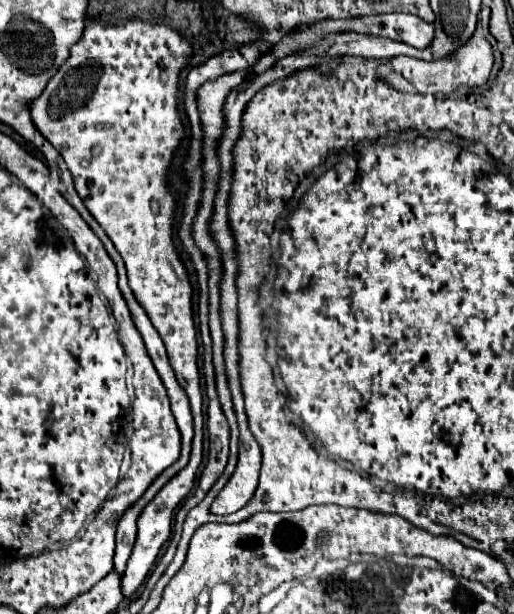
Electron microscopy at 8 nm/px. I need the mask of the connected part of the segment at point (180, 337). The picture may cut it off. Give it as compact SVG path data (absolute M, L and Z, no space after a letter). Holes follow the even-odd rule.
M87 16L87 18L85 18L83 36L71 46L71 52L69 52L69 54L71 54L71 56L61 64L61 68L57 70L57 74L47 82L43 94L39 94L35 100L29 102L31 120L33 120L35 128L37 128L37 130L39 130L39 132L41 132L51 144L53 144L53 148L63 156L63 160L67 162L69 172L71 172L71 176L73 176L75 190L77 190L79 198L83 198L83 202L85 202L87 210L91 212L91 216L101 224L101 228L107 232L107 236L113 240L117 252L121 254L121 258L123 258L123 262L125 262L125 266L127 266L129 286L131 286L135 298L137 298L137 300L141 302L141 306L147 310L147 314L149 314L153 326L155 326L157 332L161 334L161 338L163 338L163 342L165 342L165 348L167 348L167 354L169 354L169 362L171 362L171 366L173 366L173 370L175 370L175 374L177 374L179 384L185 388L185 392L187 392L187 396L189 396L191 412L193 412L193 418L195 418L195 438L193 438L191 462L189 462L189 464L187 464L187 466L185 466L175 478L171 478L171 482L167 482L167 486L163 486L163 490L159 490L159 494L157 494L157 496L145 506L145 512L139 516L139 522L137 522L137 526L139 526L137 542L135 542L135 546L133 546L133 554L131 554L131 558L129 558L129 562L127 562L127 570L125 570L125 574L121 576L121 592L123 592L125 598L129 598L129 596L133 596L133 594L137 592L137 588L143 584L143 580L147 578L149 570L153 568L155 558L157 558L161 546L167 542L167 538L169 538L169 534L171 534L171 518L173 518L173 510L175 510L175 508L187 498L187 494L191 492L191 488L193 488L193 484L195 484L197 470L199 470L199 466L201 466L201 462L203 462L203 396L201 396L201 378L199 378L199 366L197 366L197 332L195 332L193 308L191 308L193 288L191 288L191 282L189 282L189 274L187 274L187 270L185 270L185 264L183 264L183 260L181 260L181 256L177 254L177 248L175 248L175 244L173 244L173 218L175 218L175 208L177 208L177 198L179 198L179 194L177 194L177 190L169 184L169 176L167 176L167 174L169 174L169 168L171 168L171 162L173 162L173 158L175 158L175 152L177 152L177 148L179 148L179 144L181 144L181 140L183 140L183 132L185 132L183 122L181 122L181 116L179 116L179 110L177 110L177 90L179 90L179 74L181 74L183 68L189 66L189 58L193 56L193 46L191 46L191 42L189 42L185 36L181 36L177 30L173 30L173 28L171 28L169 24L165 24L165 22L145 22L145 20L141 20L141 18L133 18L131 22L125 22L125 24L121 24L121 26L113 26L113 24L109 24L109 22L101 22L101 20L97 20L97 18ZM93 146L99 146L99 148L101 148L97 156L91 152Z

